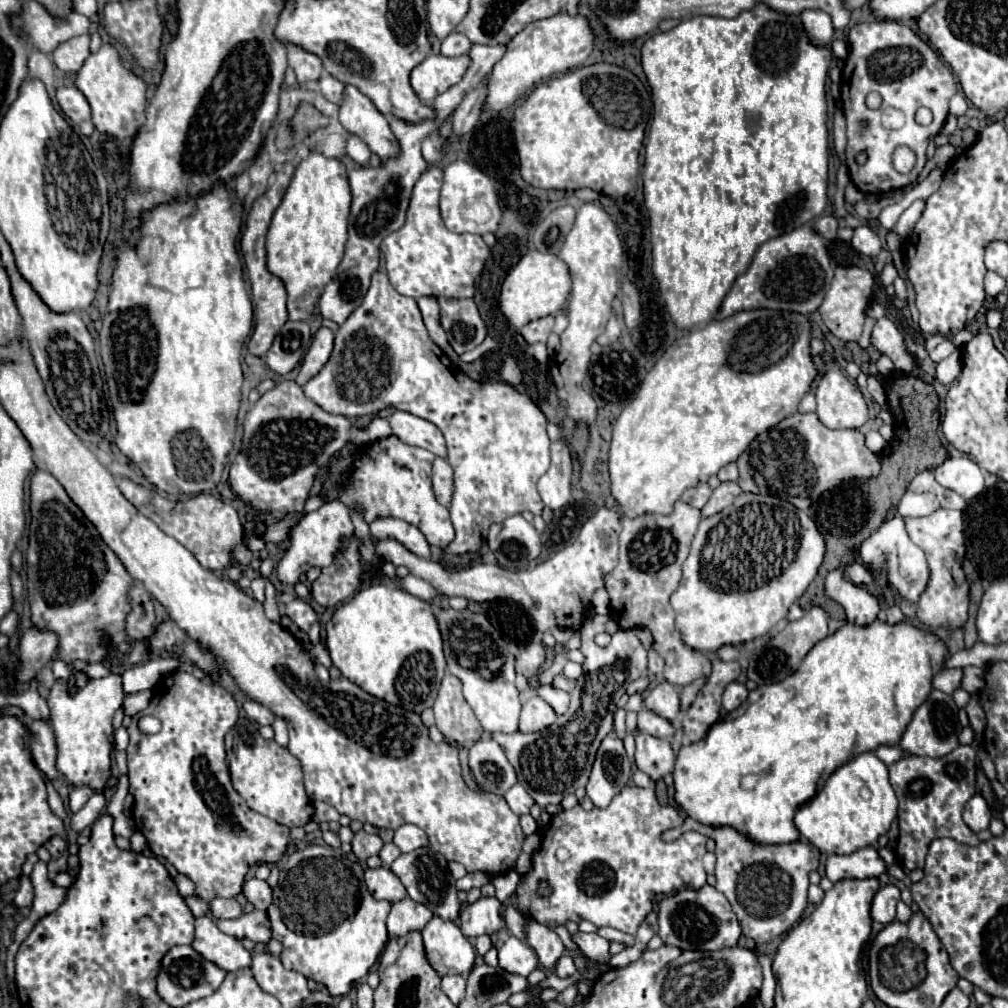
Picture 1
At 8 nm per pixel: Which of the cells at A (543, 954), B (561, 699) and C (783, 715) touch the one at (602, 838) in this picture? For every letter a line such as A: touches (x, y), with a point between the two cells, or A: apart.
A: touches (540, 923)
B: apart
C: touches (679, 810)

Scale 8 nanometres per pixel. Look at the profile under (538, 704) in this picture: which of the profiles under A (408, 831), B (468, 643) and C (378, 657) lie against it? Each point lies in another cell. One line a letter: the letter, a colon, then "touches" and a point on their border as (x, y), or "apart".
A: apart
B: touches (519, 715)
C: apart

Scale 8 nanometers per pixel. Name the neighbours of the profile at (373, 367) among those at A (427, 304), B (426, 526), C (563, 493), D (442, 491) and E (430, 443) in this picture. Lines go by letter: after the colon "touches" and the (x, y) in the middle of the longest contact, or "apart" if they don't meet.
A: touches (425, 326)
B: touches (452, 527)
C: touches (538, 490)
D: touches (452, 480)
E: touches (430, 423)

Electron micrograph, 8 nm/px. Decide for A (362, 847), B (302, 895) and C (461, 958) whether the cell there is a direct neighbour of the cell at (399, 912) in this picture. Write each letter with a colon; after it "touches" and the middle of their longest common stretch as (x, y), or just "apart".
A: apart
B: touches (385, 921)
C: touches (427, 921)

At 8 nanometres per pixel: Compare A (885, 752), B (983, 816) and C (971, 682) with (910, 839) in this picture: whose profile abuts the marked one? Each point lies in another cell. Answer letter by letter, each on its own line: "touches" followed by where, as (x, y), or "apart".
A: touches (897, 760)
B: touches (962, 816)
C: apart

